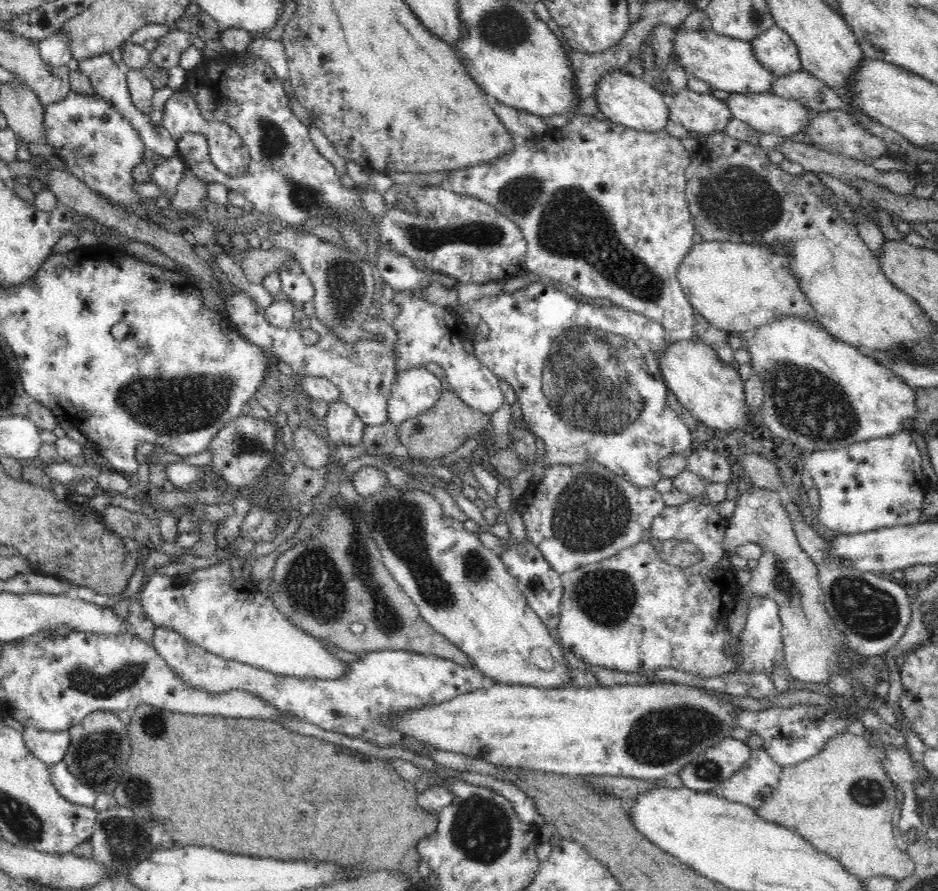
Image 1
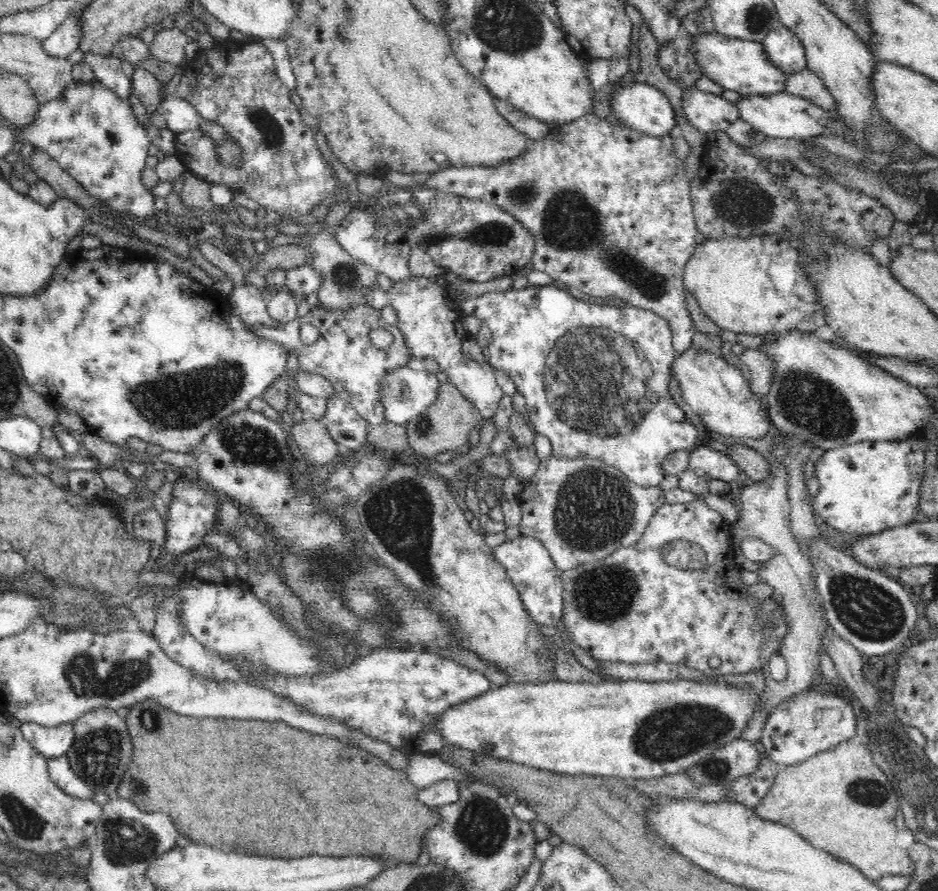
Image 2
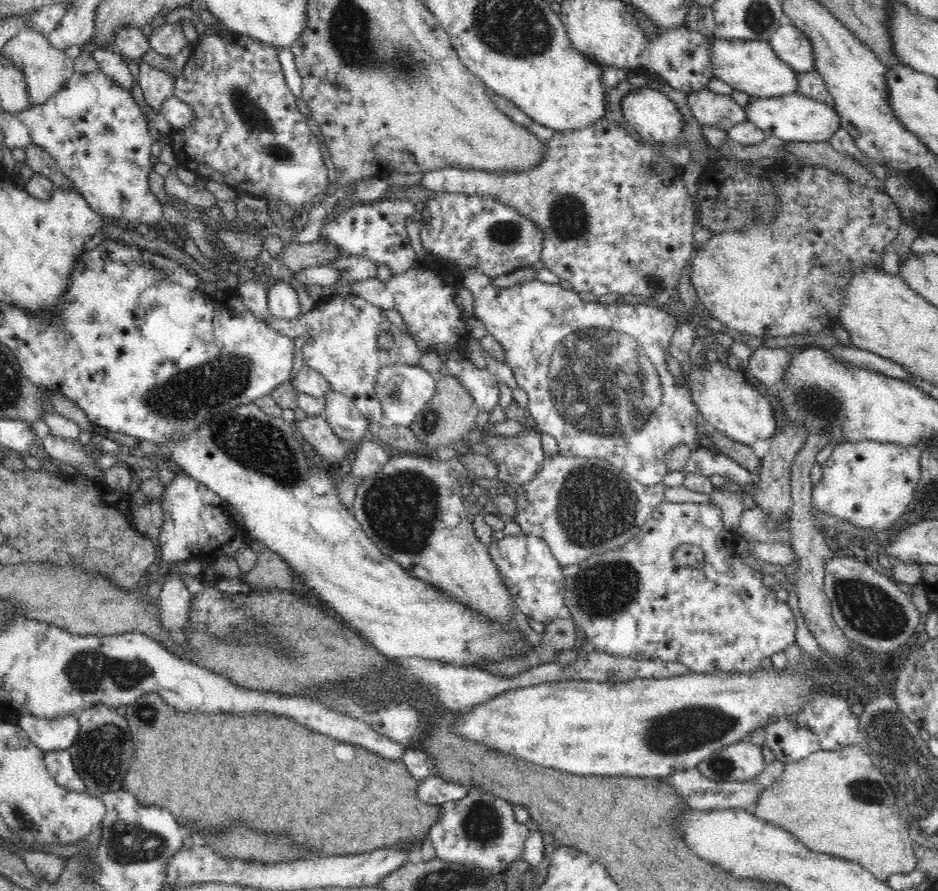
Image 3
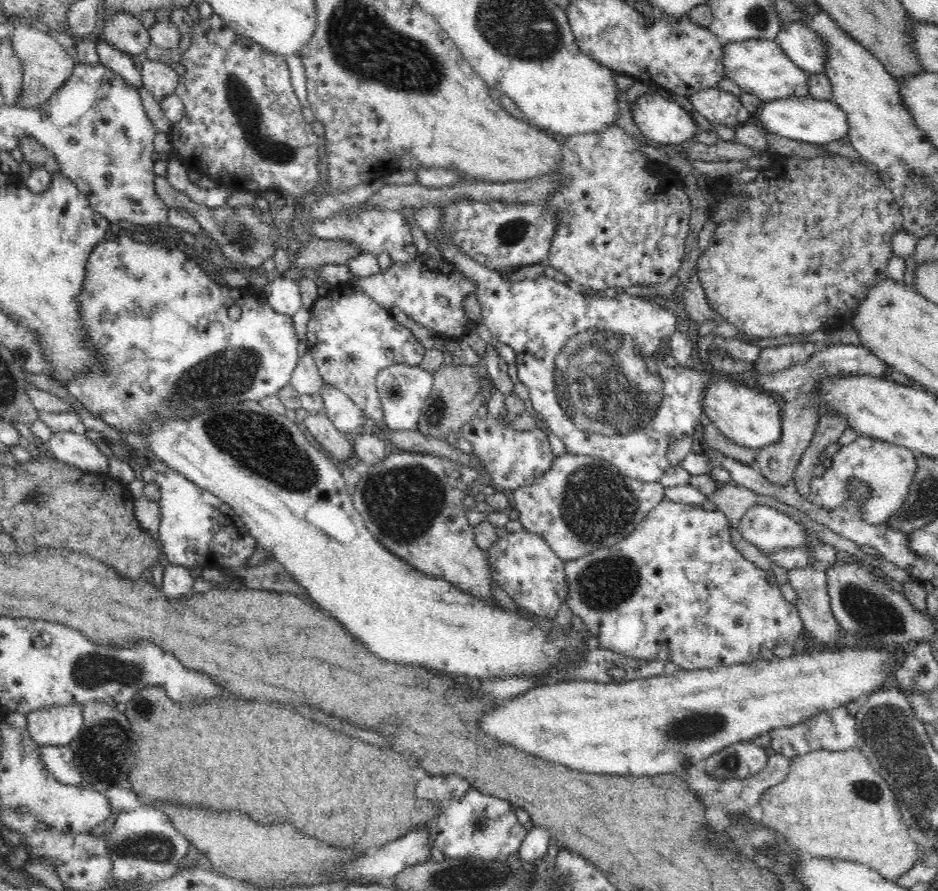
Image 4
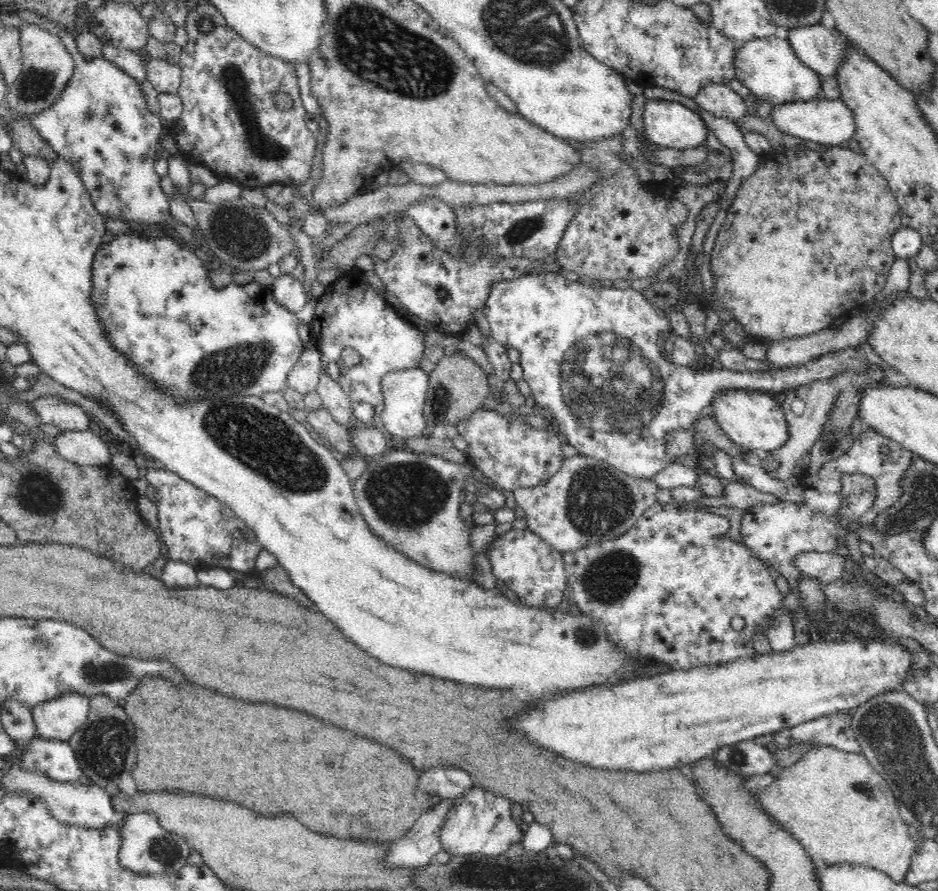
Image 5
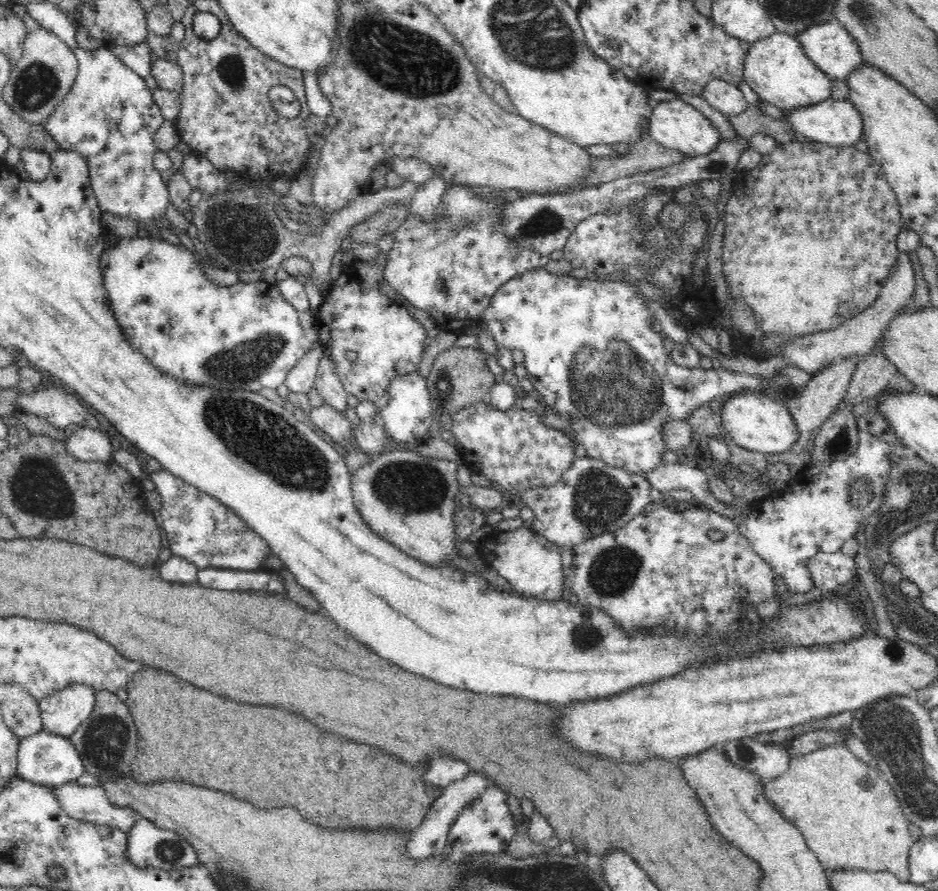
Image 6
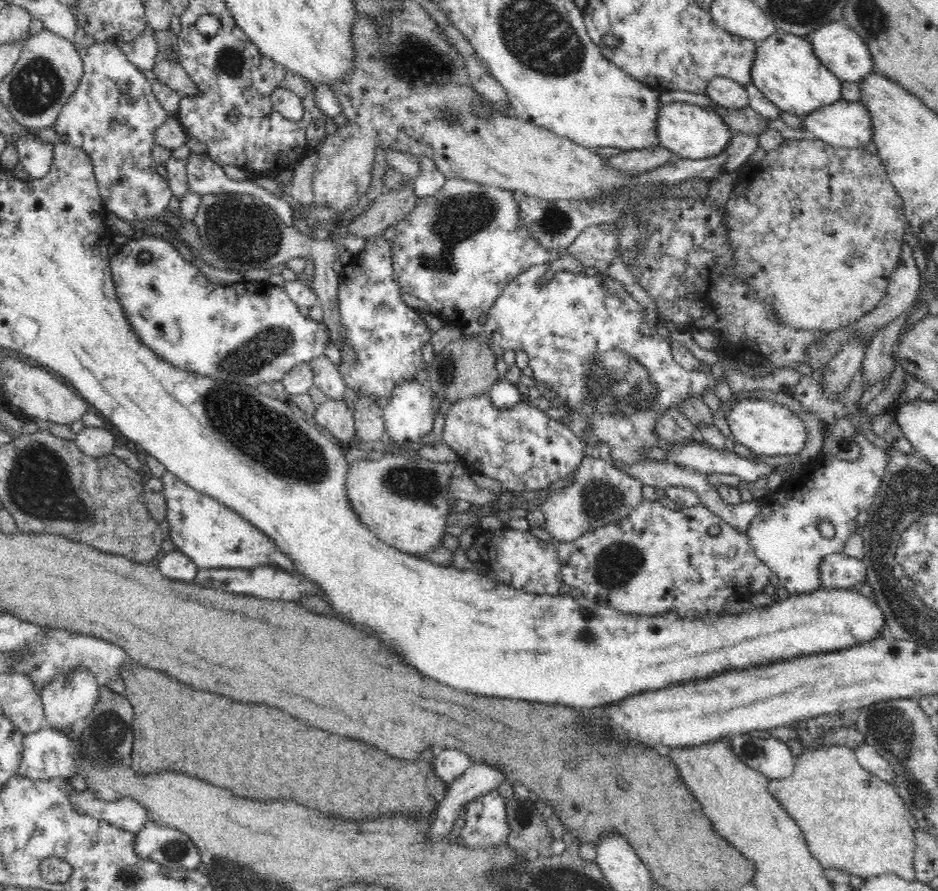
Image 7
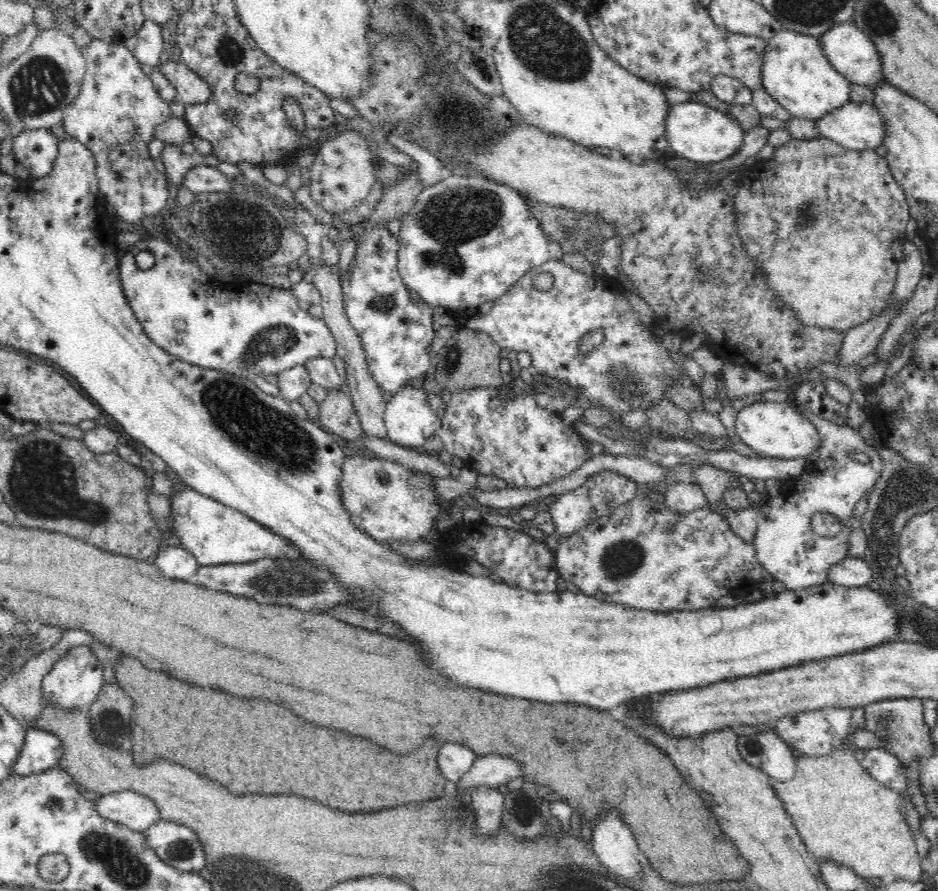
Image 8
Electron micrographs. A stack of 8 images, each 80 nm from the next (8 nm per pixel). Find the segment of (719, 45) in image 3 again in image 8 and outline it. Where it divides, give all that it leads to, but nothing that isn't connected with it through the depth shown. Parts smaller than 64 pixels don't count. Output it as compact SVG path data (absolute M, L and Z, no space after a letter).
M786 29L767 39L761 86L792 116L813 121L848 103L851 91L851 82L830 64L823 53L819 37Z

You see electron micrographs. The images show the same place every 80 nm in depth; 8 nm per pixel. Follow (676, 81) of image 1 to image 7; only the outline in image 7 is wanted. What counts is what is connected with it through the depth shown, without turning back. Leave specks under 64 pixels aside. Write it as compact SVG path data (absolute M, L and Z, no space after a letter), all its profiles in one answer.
M724 76L712 77L708 82L705 94L718 107L730 111L749 107L748 95L744 86Z

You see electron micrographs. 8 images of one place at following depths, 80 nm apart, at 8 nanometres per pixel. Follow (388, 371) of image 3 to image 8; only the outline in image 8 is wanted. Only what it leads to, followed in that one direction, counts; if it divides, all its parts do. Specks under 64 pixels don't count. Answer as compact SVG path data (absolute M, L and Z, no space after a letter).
M405 385L400 391L388 397L383 419L387 428L386 438L407 449L424 446L426 439L441 427L441 421L428 405L427 393L423 389L416 390L409 385Z

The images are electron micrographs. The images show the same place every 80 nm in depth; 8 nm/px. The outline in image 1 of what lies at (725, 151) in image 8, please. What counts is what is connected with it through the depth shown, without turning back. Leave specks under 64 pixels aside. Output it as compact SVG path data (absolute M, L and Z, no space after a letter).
M615 68L600 77L593 92L600 117L639 131L656 132L664 129L666 122L671 120L670 111L666 107L663 93L656 89L655 84L646 79L638 79L628 75L623 69Z

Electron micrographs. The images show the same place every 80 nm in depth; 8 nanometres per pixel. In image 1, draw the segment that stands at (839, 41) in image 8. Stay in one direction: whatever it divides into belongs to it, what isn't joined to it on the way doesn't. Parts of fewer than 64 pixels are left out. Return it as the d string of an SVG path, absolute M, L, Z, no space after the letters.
M772 25L749 43L752 45L756 60L774 75L787 75L801 70L796 43L778 25Z

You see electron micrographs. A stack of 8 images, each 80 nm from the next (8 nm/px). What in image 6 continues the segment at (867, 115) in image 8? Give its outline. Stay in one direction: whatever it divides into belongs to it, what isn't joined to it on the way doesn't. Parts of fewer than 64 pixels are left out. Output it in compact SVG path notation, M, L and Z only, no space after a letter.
M832 97L822 102L808 105L806 108L785 111L786 123L796 132L810 138L811 141L829 144L835 147L861 146L863 138L863 120L850 101L836 100Z

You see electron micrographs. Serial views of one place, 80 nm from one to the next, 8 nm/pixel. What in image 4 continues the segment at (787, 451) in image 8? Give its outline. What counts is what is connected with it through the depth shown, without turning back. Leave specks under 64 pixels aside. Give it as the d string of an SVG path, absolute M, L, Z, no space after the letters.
M721 374L704 388L702 409L711 424L740 446L760 450L776 444L782 434L778 402L763 390L741 384L735 376Z

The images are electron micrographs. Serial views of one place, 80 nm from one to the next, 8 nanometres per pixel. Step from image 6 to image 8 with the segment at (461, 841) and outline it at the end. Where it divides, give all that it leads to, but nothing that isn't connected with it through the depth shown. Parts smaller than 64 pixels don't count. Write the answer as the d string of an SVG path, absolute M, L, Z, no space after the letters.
M488 787L475 789L471 796L476 829L482 837L494 837L503 826L505 796L497 788Z

